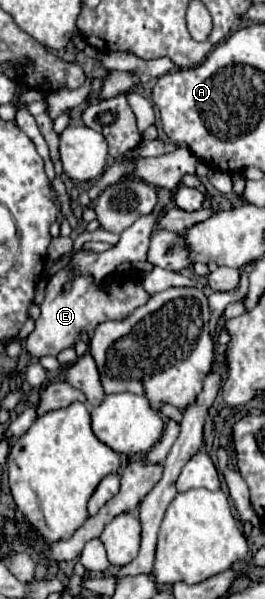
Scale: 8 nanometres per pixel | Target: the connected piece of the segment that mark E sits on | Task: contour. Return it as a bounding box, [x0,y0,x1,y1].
[26,269,150,359]

